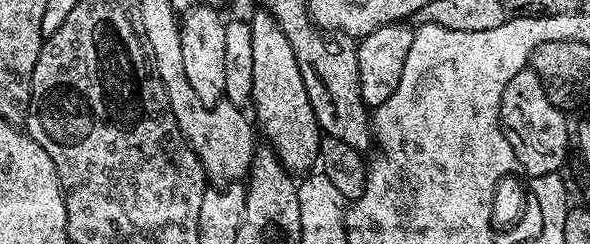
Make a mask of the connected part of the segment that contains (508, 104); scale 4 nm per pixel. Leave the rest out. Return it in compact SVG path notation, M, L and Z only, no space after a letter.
M531 68L515 72L515 77L503 88L503 100L499 108L501 130L507 136L507 144L517 157L520 173L534 178L558 173L571 150L571 126L565 123L566 111L560 110L547 96L543 80Z

